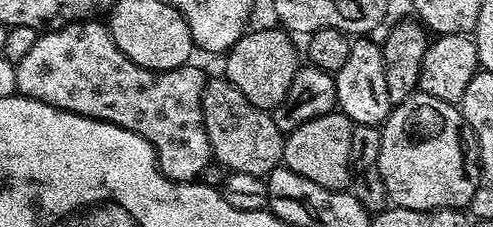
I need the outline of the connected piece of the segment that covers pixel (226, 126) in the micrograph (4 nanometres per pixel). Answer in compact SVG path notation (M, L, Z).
M225 76L207 77L206 86L202 89L202 115L204 116L204 128L208 132L211 155L227 171L247 173L265 179L267 174L271 174L280 165L284 135L280 128L276 128L273 113L256 108L256 104L248 104L248 99L241 94L240 88L233 86Z

